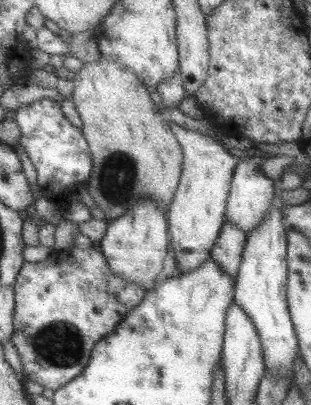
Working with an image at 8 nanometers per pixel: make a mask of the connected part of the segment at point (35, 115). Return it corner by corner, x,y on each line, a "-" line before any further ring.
45,98
16,111
22,144
34,162
43,196
61,209
75,195
78,184
87,183
93,169
91,150
83,129
74,126
62,108
62,101

